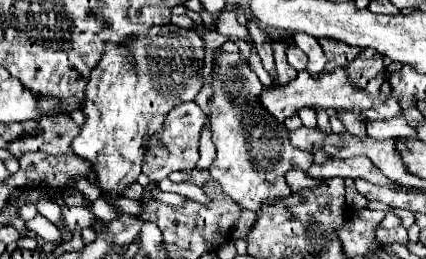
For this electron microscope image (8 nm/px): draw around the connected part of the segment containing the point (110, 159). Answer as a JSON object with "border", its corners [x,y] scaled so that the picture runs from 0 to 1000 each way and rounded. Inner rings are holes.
{"border":[[[406,93],[364,100],[336,154],[303,170],[246,162],[246,208],[200,340],[200,479],[167,556],[176,602],[214,625],[246,772],[284,757],[303,710],[322,703],[340,564],[364,510],[378,510],[387,440],[462,371],[477,224],[472,139],[458,116],[425,116]],[[303,208],[322,232],[317,263],[298,239]]]}

